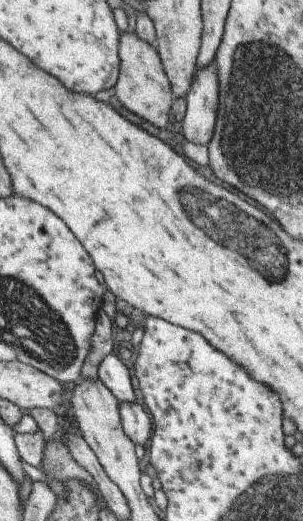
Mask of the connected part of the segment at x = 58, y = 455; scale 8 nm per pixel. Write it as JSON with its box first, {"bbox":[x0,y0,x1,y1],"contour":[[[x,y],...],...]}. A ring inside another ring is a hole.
{"bbox":[41,436,93,484],"contour":[[[57,436],[46,442],[44,448],[44,457],[42,458],[41,470],[49,475],[49,478],[55,478],[65,482],[69,479],[79,479],[87,484],[93,484],[93,476],[79,466],[78,462],[72,457],[68,446],[62,441],[55,439]]]}

